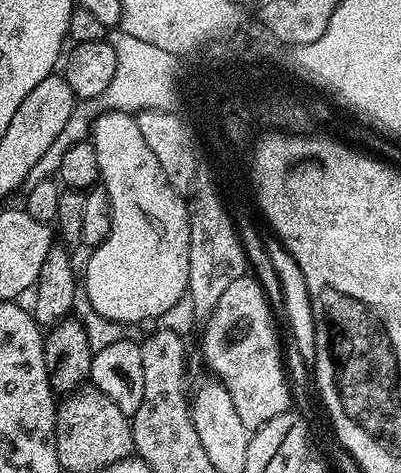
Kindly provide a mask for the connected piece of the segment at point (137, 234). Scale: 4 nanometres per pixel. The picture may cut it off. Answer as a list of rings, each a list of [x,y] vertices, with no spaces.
[[[110,112],[104,117],[90,132],[90,143],[96,148],[98,154],[98,164],[100,166],[99,183],[105,192],[108,193],[108,205],[112,211],[112,225],[110,226],[110,234],[104,239],[104,243],[98,247],[91,249],[88,265],[85,266],[84,272],[82,268],[82,290],[92,303],[94,310],[104,319],[112,320],[121,326],[128,324],[140,324],[143,320],[159,321],[168,311],[176,304],[181,303],[185,299],[188,290],[188,267],[190,266],[190,218],[188,217],[189,205],[186,203],[185,197],[181,193],[174,190],[174,186],[170,186],[170,182],[166,182],[166,174],[162,174],[162,166],[158,166],[158,158],[154,158],[150,146],[146,146],[146,138],[142,138],[142,130],[138,130],[136,119],[133,115],[127,113]]]

